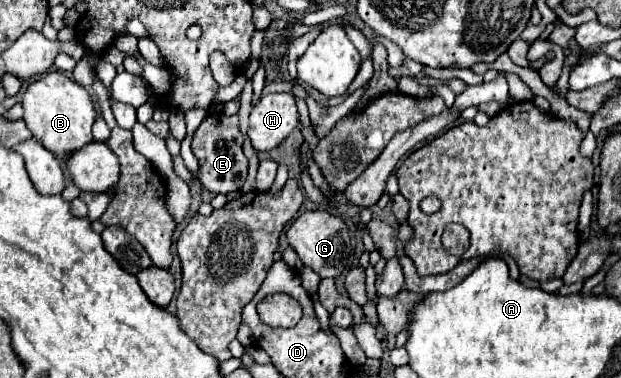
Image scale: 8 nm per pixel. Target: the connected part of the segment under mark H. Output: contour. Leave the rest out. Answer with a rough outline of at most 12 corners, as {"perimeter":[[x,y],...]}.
{"perimeter":[[267,94],[251,110],[255,150],[277,148],[297,124],[295,96]]}

